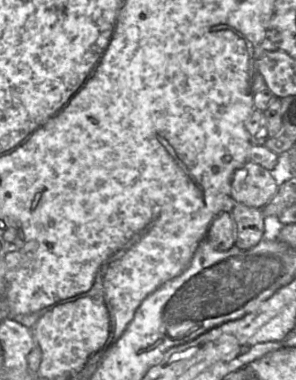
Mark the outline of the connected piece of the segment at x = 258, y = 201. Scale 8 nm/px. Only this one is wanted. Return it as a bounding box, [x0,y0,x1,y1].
[231,161,279,209]

